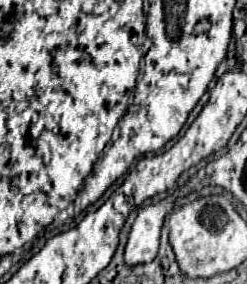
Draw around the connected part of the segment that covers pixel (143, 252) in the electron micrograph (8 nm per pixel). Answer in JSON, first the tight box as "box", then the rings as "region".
{"box":[124,196,174,266],"region":[[[168,196],[138,212],[138,216],[132,224],[130,236],[128,236],[126,250],[124,250],[126,266],[148,264],[156,258],[162,222],[164,222],[164,216],[168,212],[172,212],[172,206],[174,206],[174,198]]]}

